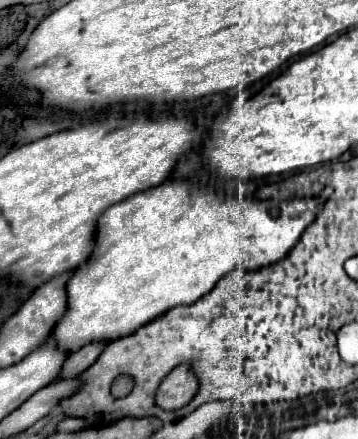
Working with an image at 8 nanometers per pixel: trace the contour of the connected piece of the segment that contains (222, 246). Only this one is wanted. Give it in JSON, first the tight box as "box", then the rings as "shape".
{"box":[51,180,325,352],"shape":[[[175,180],[175,182],[159,184],[157,188],[149,188],[145,192],[139,192],[137,196],[129,196],[129,200],[123,200],[121,204],[113,204],[113,208],[107,208],[105,216],[101,216],[101,228],[97,228],[97,248],[93,248],[93,256],[89,256],[89,260],[85,260],[85,264],[81,264],[79,268],[73,270],[73,280],[69,280],[69,288],[67,288],[67,292],[69,292],[69,312],[65,312],[65,320],[61,320],[61,324],[57,324],[57,328],[53,328],[51,340],[55,340],[57,348],[61,348],[63,352],[77,352],[79,348],[83,348],[83,346],[87,346],[91,342],[103,342],[103,340],[109,342],[109,340],[129,336],[137,328],[141,328],[143,324],[147,324],[153,318],[167,312],[169,308],[193,304],[195,300],[205,296],[217,284],[219,278],[223,278],[227,272],[235,270],[237,266],[241,266],[245,270],[257,270],[257,268],[263,268],[267,264],[279,262],[297,244],[303,230],[315,220],[323,200],[325,200],[325,196],[319,196],[319,198],[293,198],[293,200],[283,200],[283,202],[247,198],[247,200],[241,202],[237,198],[227,200],[227,196],[217,194],[213,190],[207,190],[207,188],[201,188],[199,184],[195,184],[191,180]]]}

